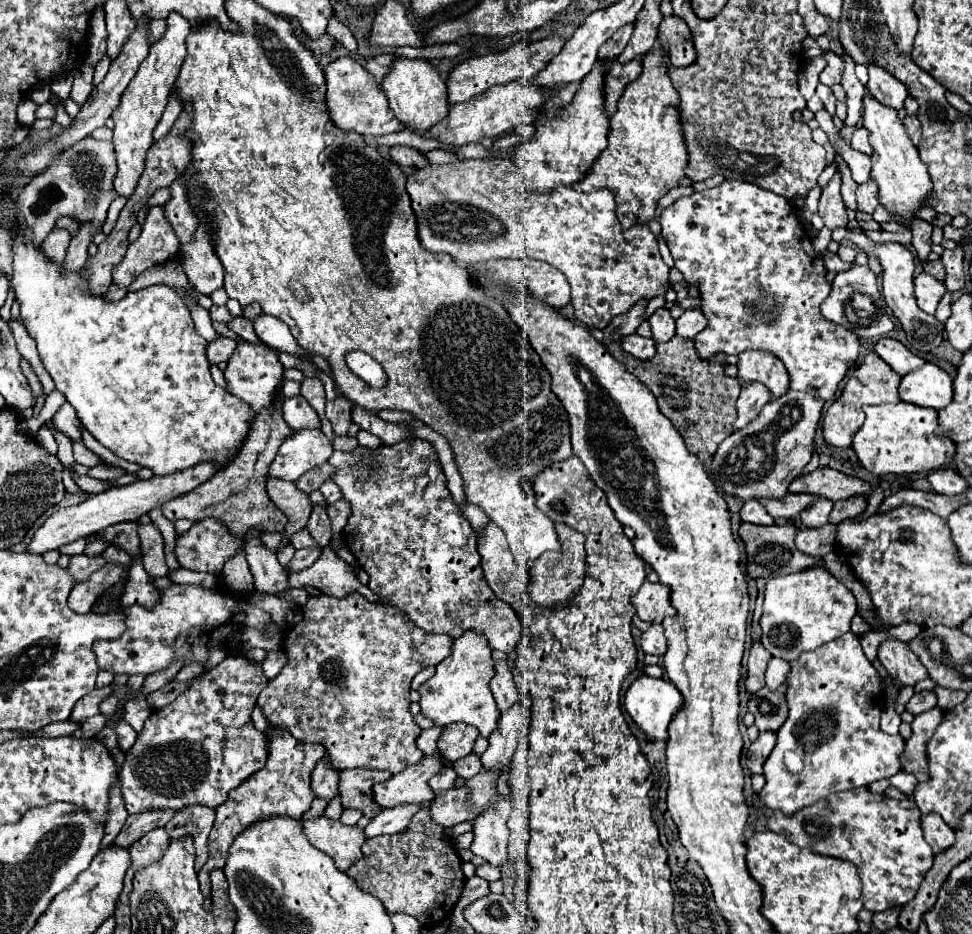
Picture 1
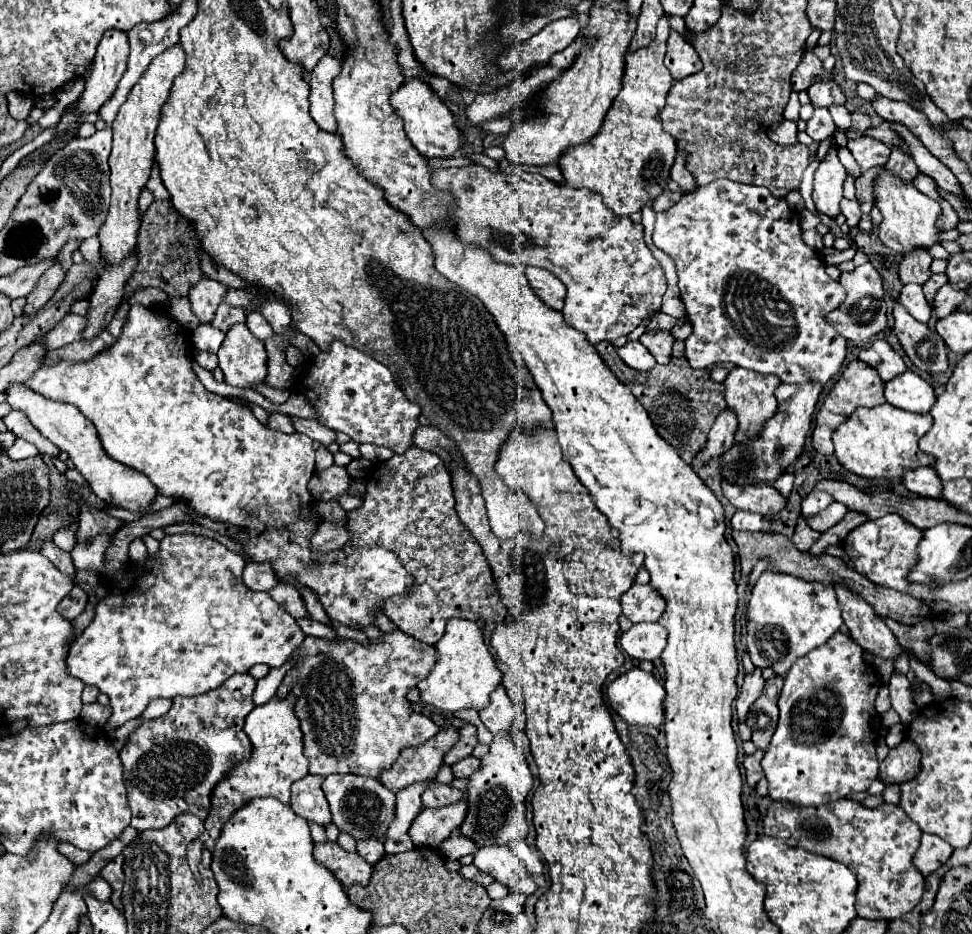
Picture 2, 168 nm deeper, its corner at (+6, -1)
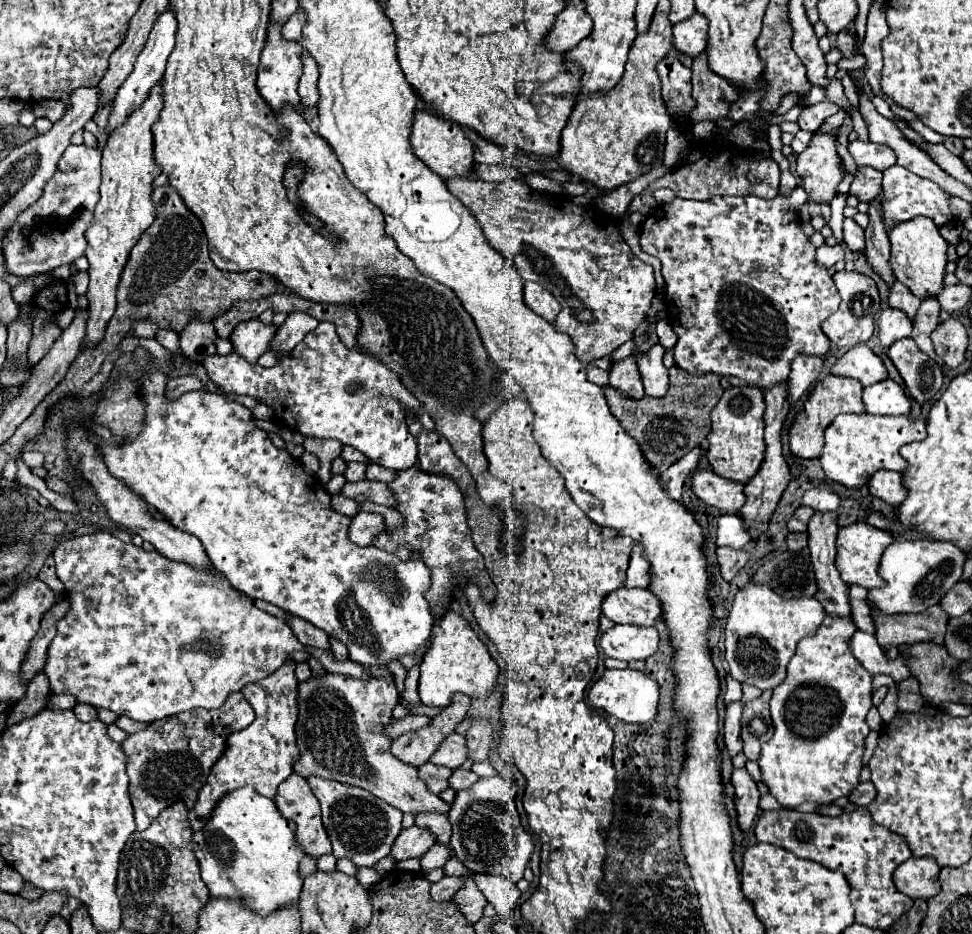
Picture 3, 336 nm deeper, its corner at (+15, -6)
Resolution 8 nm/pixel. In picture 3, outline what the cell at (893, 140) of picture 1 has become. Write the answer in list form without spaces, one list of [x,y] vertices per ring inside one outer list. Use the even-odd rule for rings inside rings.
[[[914,217],[912,221],[904,221],[900,225],[892,225],[888,231],[892,255],[890,255],[890,267],[894,271],[894,277],[904,283],[916,297],[936,295],[942,289],[944,279],[944,267],[948,263],[946,249],[948,243],[942,239],[936,223],[928,217]]]

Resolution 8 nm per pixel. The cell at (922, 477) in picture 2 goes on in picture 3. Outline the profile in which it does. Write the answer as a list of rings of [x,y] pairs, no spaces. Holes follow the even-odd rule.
[[[878,471],[868,481],[870,493],[884,499],[892,507],[904,501],[904,475],[898,471]]]

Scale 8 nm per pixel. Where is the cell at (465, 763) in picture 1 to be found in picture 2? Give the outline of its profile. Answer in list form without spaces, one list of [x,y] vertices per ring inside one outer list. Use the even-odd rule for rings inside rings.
[[[467,756],[467,758],[463,758],[461,762],[453,764],[451,770],[453,770],[455,778],[469,778],[469,776],[479,768],[479,764],[481,764],[479,758],[475,758],[475,756]]]

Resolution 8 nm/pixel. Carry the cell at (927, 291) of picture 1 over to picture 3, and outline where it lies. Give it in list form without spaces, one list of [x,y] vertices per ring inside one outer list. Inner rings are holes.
[[[888,307],[888,309],[884,309],[878,327],[880,327],[880,331],[878,331],[880,343],[882,343],[882,347],[888,347],[888,345],[892,345],[892,341],[896,341],[900,337],[910,337],[912,319],[904,317],[904,313],[900,313],[900,309]]]

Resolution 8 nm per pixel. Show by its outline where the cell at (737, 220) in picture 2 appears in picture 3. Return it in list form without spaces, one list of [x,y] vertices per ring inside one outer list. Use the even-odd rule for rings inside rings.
[[[798,185],[790,197],[782,197],[776,195],[774,199],[760,199],[760,197],[712,197],[708,201],[694,201],[694,199],[680,199],[676,197],[672,203],[660,205],[656,207],[646,221],[642,223],[640,229],[640,247],[644,253],[654,255],[662,261],[662,275],[666,281],[666,311],[668,311],[668,321],[674,329],[674,333],[678,335],[678,343],[674,347],[674,363],[678,367],[682,367],[684,371],[692,373],[692,375],[704,375],[704,373],[718,373],[718,375],[734,375],[744,379],[746,383],[758,385],[762,389],[768,387],[776,387],[780,383],[784,383],[788,379],[790,373],[790,365],[798,355],[804,357],[822,357],[826,359],[828,351],[830,351],[830,341],[828,337],[822,333],[820,325],[826,317],[830,317],[838,305],[840,305],[840,295],[838,289],[832,281],[832,277],[828,275],[828,271],[824,267],[820,267],[814,259],[814,247],[808,243],[808,237],[802,233],[800,229],[800,217],[798,217],[798,209],[802,207],[802,203],[806,201],[806,193],[804,189]]]

